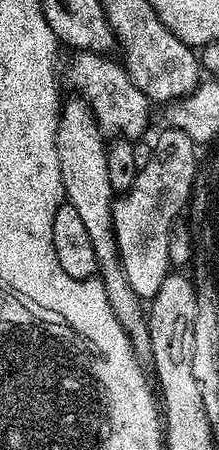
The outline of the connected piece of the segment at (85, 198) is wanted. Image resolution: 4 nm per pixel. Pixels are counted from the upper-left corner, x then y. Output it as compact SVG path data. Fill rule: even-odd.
M81 99L67 100L62 107L62 115L58 118L58 154L60 155L60 179L64 179L64 191L66 192L66 201L72 207L76 207L76 212L80 214L80 220L84 227L88 227L88 236L92 239L92 247L96 250L96 259L98 260L98 273L104 291L108 295L108 303L120 319L128 339L132 343L134 352L139 358L146 359L151 356L150 352L150 323L147 314L144 312L143 302L138 297L136 291L128 283L124 275L122 265L118 262L118 248L114 238L114 224L112 223L112 211L114 210L114 198L116 196L112 189L112 184L108 181L108 159L107 142L102 142L104 138L103 130L98 127L98 120L94 118L94 113L89 105Z

